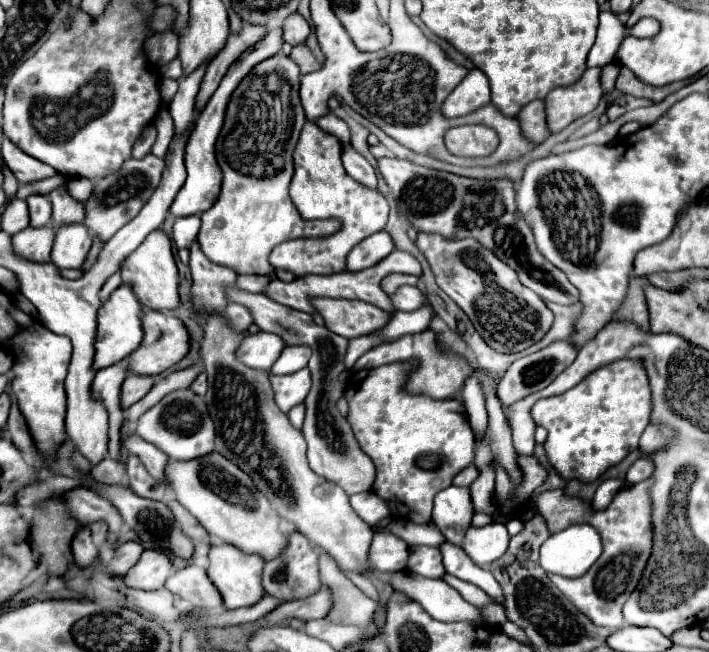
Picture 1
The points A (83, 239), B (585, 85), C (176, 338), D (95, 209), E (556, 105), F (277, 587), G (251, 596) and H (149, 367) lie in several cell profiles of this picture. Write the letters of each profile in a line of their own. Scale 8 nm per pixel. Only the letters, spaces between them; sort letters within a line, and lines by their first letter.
A
B E
C H
D
F
G

